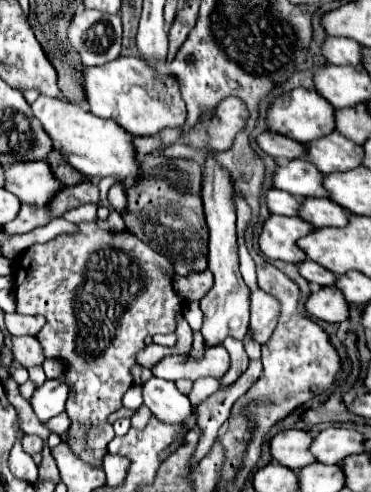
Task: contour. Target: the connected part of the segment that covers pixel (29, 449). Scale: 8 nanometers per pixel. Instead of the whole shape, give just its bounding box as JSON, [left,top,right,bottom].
[22,435,44,455]

